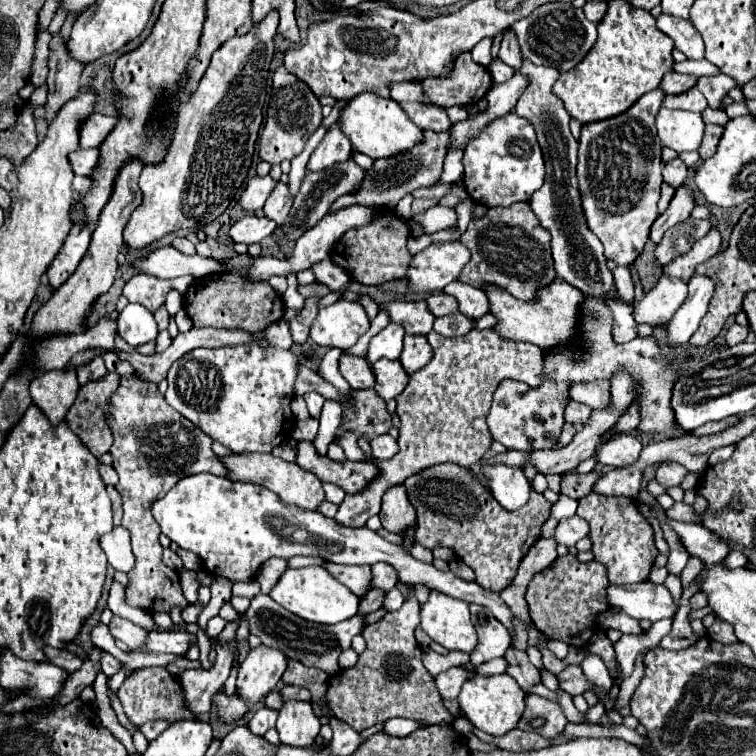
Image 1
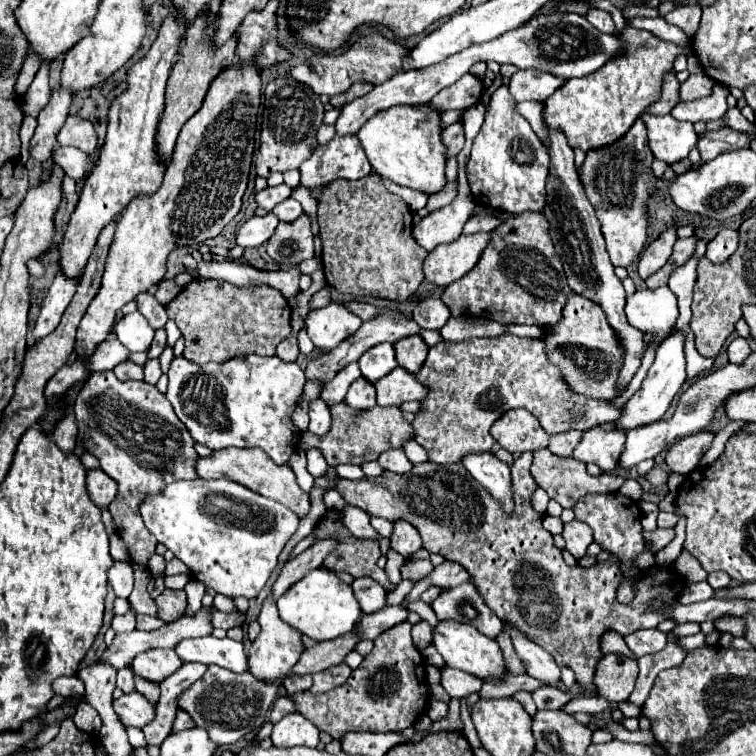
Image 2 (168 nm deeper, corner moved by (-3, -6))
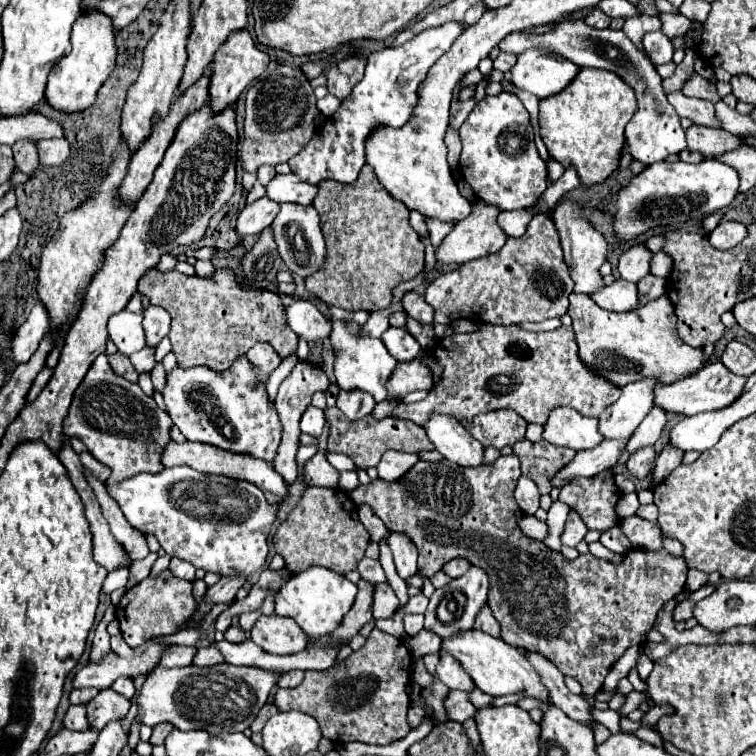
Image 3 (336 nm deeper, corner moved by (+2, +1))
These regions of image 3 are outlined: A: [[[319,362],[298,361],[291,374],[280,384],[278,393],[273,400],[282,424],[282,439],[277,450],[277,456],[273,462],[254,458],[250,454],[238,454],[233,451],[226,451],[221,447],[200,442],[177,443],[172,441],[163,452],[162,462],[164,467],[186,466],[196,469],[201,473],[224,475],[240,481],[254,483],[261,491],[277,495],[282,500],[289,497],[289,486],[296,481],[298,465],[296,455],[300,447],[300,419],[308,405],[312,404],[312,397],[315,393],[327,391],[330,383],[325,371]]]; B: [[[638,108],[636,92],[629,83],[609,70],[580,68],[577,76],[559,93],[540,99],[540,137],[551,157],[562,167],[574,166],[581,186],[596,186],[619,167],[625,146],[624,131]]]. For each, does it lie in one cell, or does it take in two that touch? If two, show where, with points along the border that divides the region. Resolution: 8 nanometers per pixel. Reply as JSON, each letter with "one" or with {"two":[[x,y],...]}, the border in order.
{"A":{"two":[[272,462],[273,467],[289,485]]},"B":"one"}

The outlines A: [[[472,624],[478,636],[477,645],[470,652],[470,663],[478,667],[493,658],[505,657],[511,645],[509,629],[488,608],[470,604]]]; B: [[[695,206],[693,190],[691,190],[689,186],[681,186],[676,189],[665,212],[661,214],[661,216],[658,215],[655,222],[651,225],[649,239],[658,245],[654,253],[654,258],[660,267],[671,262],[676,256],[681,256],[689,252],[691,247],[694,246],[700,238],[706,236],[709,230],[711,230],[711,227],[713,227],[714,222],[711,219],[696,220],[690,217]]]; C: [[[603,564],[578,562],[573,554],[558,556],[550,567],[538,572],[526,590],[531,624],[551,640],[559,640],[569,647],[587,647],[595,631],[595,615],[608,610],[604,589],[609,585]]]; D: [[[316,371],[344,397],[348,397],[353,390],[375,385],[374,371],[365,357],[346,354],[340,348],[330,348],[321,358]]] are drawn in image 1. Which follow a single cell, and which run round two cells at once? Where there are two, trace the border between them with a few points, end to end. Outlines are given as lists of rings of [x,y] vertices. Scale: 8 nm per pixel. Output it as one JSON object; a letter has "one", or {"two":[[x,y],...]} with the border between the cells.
{"A":"one","B":{"two":[[689,217],[669,227],[664,232],[658,245]]},"C":"one","D":{"two":[[343,352],[338,358],[337,368],[340,375],[353,389]]}}

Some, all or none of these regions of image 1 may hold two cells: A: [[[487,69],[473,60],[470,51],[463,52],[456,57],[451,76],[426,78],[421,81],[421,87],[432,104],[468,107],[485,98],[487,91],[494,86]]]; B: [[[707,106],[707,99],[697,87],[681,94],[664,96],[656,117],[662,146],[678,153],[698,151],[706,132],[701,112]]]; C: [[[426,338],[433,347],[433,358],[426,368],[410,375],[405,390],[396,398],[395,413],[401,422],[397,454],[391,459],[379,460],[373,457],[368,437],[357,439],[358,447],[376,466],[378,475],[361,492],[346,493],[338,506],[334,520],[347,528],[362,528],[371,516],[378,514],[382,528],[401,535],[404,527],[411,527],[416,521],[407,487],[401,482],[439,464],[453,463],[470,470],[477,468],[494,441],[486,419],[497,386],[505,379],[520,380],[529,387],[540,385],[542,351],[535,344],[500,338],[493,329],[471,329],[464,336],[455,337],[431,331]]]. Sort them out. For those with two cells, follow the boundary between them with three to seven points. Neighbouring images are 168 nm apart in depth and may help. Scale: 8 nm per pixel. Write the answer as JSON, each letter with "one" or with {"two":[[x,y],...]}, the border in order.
{"A":"one","B":{"two":[[662,108],[680,108],[700,113]]},"C":{"two":[[400,483],[390,487],[381,496],[378,515]]}}

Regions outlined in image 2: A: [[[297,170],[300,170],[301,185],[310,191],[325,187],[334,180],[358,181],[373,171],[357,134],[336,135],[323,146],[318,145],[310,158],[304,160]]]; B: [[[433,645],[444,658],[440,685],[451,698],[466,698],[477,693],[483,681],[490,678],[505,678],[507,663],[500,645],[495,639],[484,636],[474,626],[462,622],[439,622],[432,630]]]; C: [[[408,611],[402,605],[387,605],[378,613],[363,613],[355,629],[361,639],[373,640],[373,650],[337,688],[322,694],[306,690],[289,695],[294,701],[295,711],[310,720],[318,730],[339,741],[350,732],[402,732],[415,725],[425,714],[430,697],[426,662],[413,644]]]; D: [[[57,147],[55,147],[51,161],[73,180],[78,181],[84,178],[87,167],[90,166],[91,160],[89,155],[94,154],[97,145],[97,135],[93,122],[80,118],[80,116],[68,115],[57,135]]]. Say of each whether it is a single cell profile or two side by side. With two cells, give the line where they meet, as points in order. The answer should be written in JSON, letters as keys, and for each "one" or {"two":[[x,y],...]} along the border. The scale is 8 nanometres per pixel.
{"A":"one","B":{"two":[[445,665],[457,667],[483,680]]},"C":{"two":[[407,621],[399,622],[385,629],[373,640]]},"D":{"two":[[58,144],[76,147],[88,155]]}}

